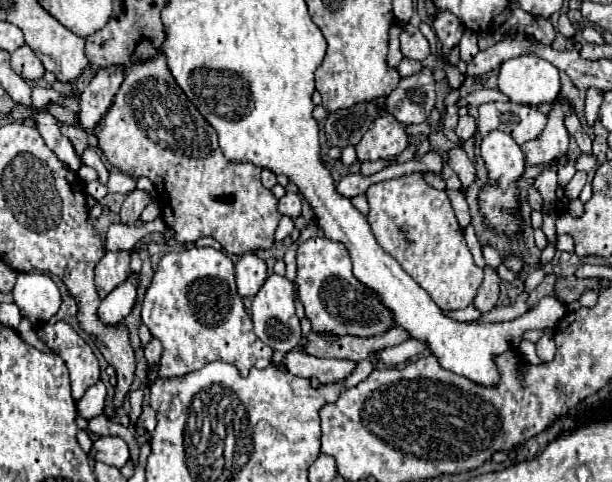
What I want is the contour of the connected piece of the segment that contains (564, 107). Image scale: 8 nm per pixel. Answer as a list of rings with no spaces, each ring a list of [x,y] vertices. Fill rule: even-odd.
[[[559,93],[557,101],[551,103],[549,121],[543,133],[537,139],[531,139],[521,145],[521,151],[525,155],[525,167],[549,163],[569,149],[569,133],[565,127],[565,117],[571,113],[573,113],[571,99],[565,93]]]

